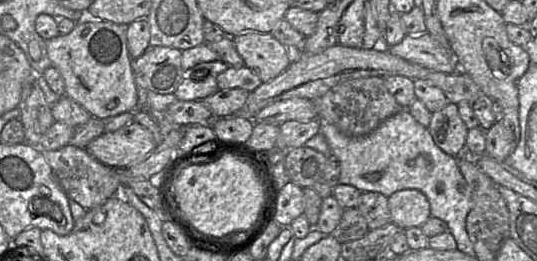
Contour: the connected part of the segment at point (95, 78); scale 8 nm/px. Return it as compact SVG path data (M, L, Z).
M85 17L68 34L59 34L47 40L48 57L65 83L65 96L80 104L92 116L105 120L124 112L137 110L138 94L127 49L126 26L108 20Z

